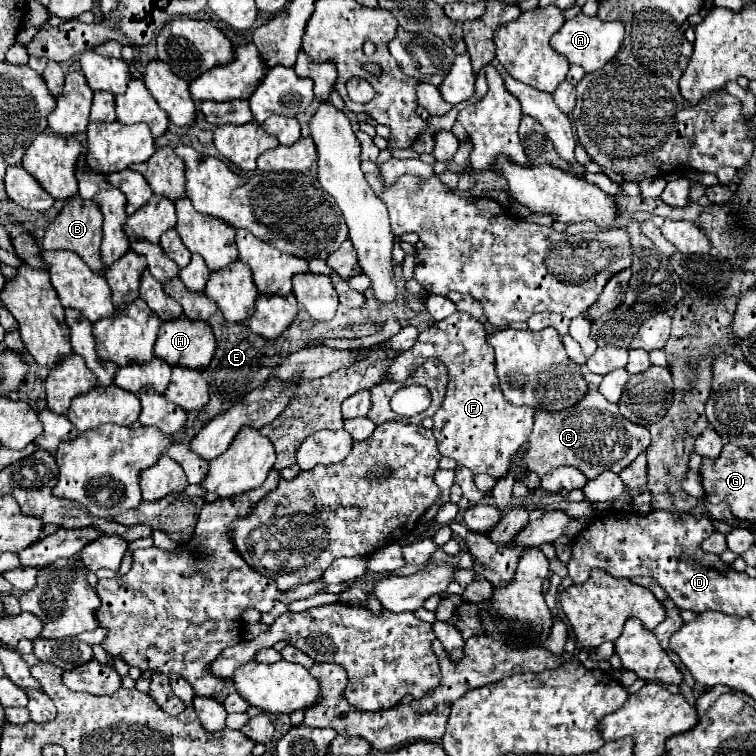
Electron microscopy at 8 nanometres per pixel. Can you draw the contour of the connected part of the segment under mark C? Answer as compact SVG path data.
M590 390L586 398L564 412L550 414L538 410L528 442L530 448L526 450L524 464L538 476L560 466L574 466L584 472L586 478L594 478L604 470L620 474L626 466L630 466L638 454L648 450L650 432L648 428L626 420L618 412L618 406L610 404L598 390Z

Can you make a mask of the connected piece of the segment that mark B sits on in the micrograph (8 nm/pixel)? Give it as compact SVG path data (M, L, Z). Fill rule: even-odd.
M78 194L72 196L66 206L58 212L44 234L44 250L72 250L76 252L94 272L100 274L100 240L102 240L102 212L94 200L82 200Z

